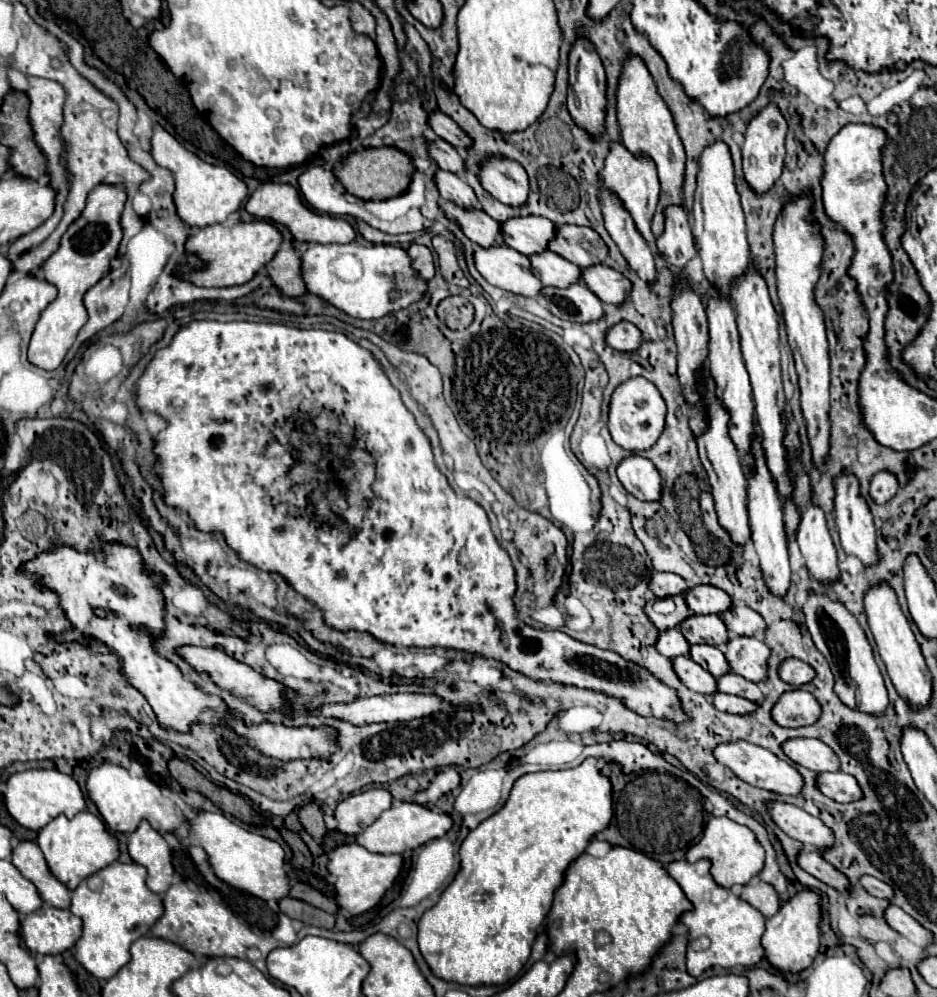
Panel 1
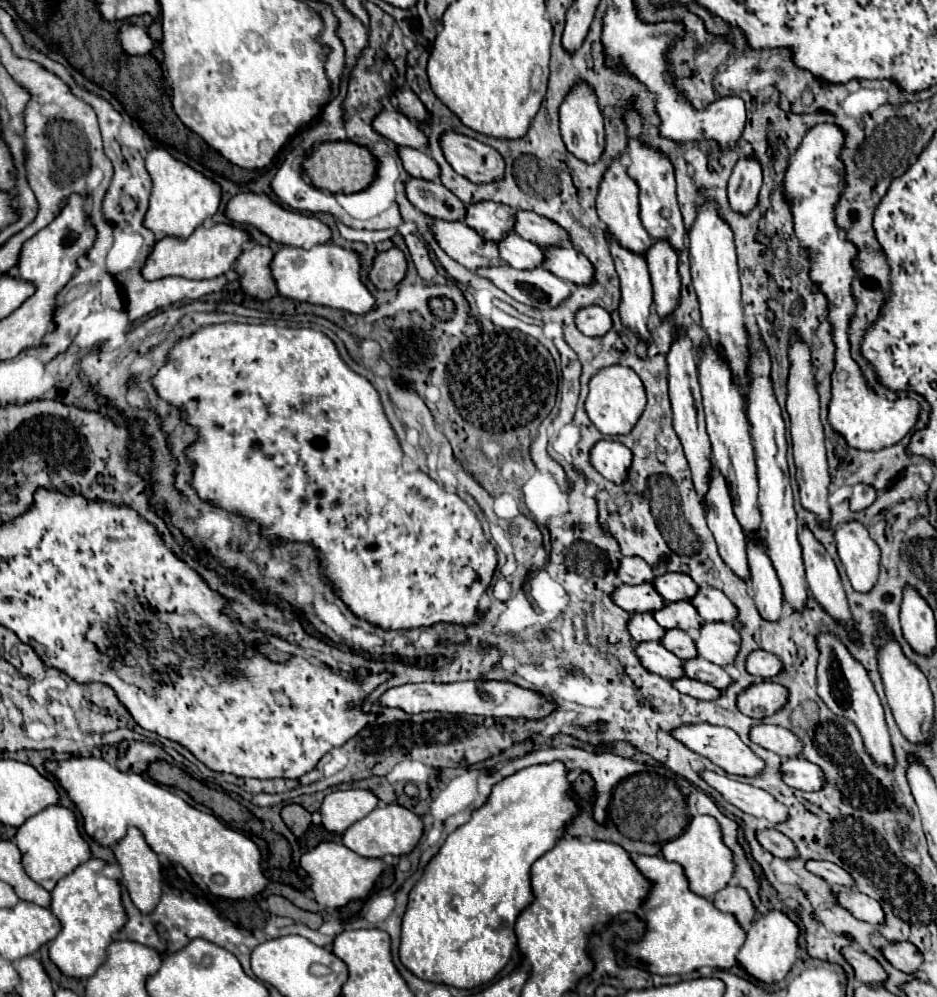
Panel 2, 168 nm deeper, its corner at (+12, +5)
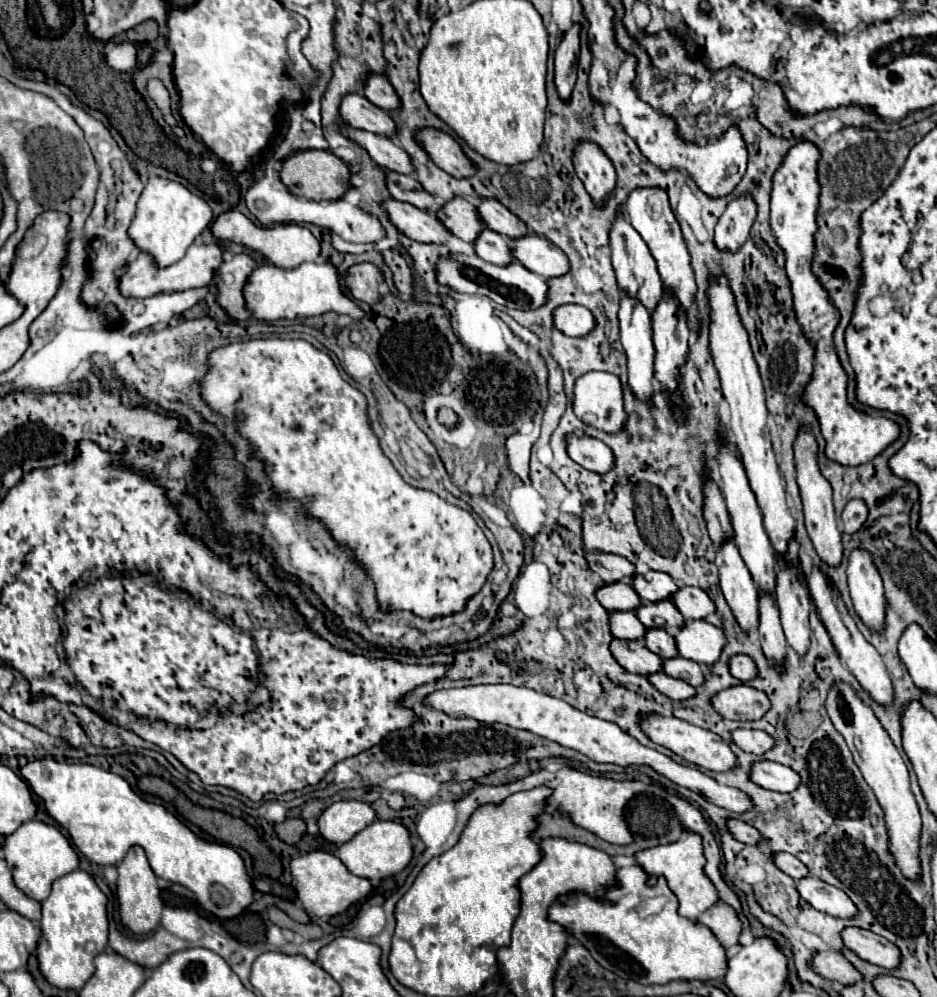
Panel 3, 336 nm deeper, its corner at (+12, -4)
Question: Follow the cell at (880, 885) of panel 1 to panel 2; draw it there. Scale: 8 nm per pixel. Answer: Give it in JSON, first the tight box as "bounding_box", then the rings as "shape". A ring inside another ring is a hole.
{"bounding_box":[806,860,854,888],"shape":[[[808,860],[806,862],[806,870],[824,878],[828,884],[832,886],[844,886],[844,888],[852,888],[854,880],[850,874],[846,874],[840,866],[826,862],[826,860]]]}

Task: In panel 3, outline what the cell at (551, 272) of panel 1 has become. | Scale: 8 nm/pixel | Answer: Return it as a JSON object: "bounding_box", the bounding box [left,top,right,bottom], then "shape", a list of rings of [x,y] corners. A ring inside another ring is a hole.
{"bounding_box":[474,229,516,267],"shape":[[[484,229],[480,237],[476,239],[474,251],[484,261],[500,265],[500,267],[508,267],[512,261],[516,261],[510,239],[504,235],[496,235],[496,231],[488,231],[488,229]]]}

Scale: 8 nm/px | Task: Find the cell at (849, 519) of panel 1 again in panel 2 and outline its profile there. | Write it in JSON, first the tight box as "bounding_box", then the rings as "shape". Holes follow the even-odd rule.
{"bounding_box":[834,522,880,592],"shape":[[[848,522],[834,534],[838,542],[838,554],[856,592],[868,592],[876,584],[880,548],[868,536],[868,530],[860,522]]]}

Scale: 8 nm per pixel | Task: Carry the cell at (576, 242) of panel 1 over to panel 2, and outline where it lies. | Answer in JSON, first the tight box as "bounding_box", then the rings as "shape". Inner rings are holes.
{"bounding_box":[512,210,566,246],"shape":[[[518,210],[512,230],[516,234],[520,234],[524,240],[530,240],[538,246],[550,246],[550,244],[558,244],[558,242],[566,244],[566,232],[560,226],[556,226],[554,222],[550,222],[548,218],[538,216],[536,212]]]}

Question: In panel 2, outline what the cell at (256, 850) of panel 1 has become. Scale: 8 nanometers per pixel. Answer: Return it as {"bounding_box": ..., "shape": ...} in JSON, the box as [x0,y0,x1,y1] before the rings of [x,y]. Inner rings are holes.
{"bounding_box":[44,758,266,900],"shape":[[[70,758],[70,760],[62,760],[62,762],[46,760],[44,768],[48,774],[52,774],[58,780],[58,784],[66,790],[68,798],[76,804],[76,808],[84,820],[84,830],[94,842],[98,842],[102,846],[112,846],[124,836],[128,826],[136,826],[144,834],[148,846],[156,854],[164,854],[172,864],[184,866],[190,874],[198,874],[214,896],[228,898],[228,900],[242,900],[242,898],[256,896],[264,890],[266,878],[260,868],[258,846],[244,834],[228,828],[216,816],[192,808],[180,796],[172,794],[170,790],[162,788],[160,784],[156,784],[152,780],[144,780],[142,776],[138,776],[134,772],[120,772],[118,768],[110,766],[102,758]],[[214,874],[222,874],[226,878],[226,884],[216,884],[212,880]]]}

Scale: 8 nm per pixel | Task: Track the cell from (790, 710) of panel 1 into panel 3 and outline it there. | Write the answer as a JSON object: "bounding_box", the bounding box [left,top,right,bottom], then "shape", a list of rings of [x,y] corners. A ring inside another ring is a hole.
{"bounding_box":[712,685,770,721],"shape":[[[736,685],[720,691],[712,699],[712,705],[726,719],[758,721],[768,713],[770,699],[764,691],[758,691],[748,685]]]}

